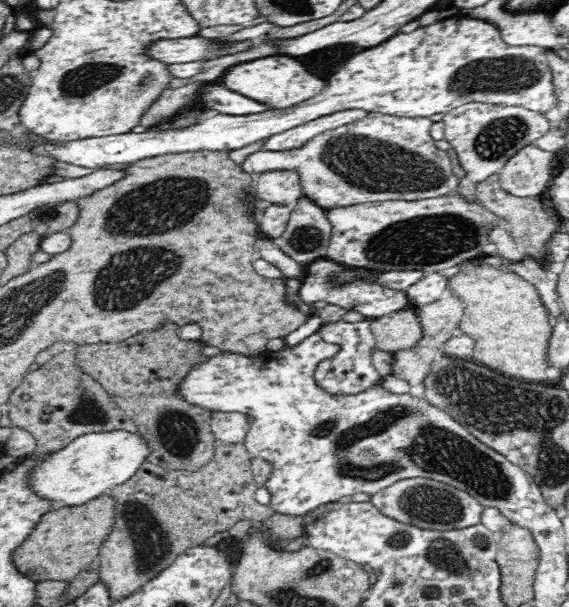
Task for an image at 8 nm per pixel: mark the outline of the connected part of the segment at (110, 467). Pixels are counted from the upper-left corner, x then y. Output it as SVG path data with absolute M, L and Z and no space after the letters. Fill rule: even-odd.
M112 430L84 434L61 450L45 455L45 460L31 470L29 485L33 493L50 500L54 507L81 506L135 476L139 466L147 461L147 456L149 445L139 432Z

